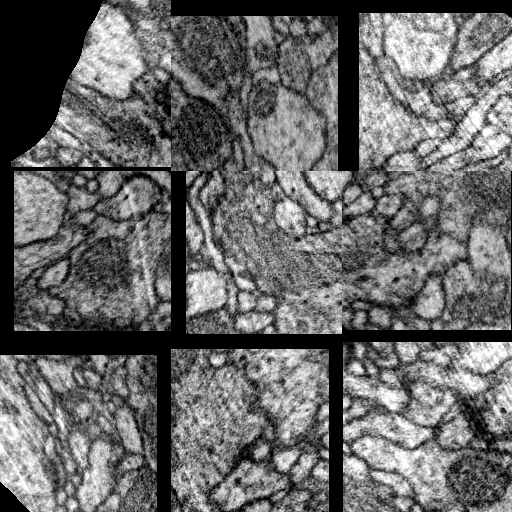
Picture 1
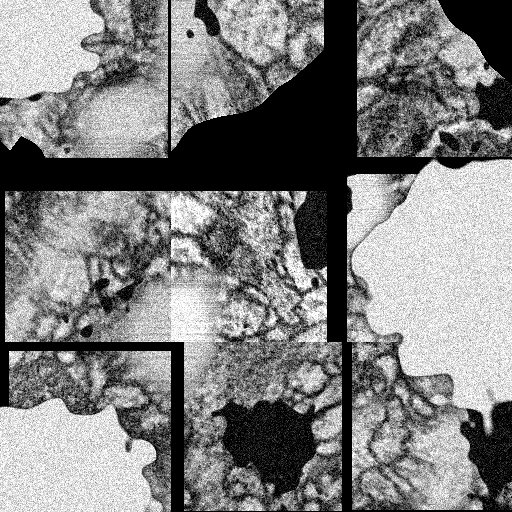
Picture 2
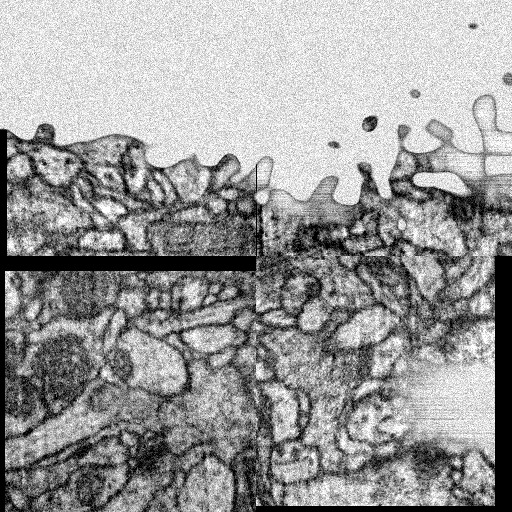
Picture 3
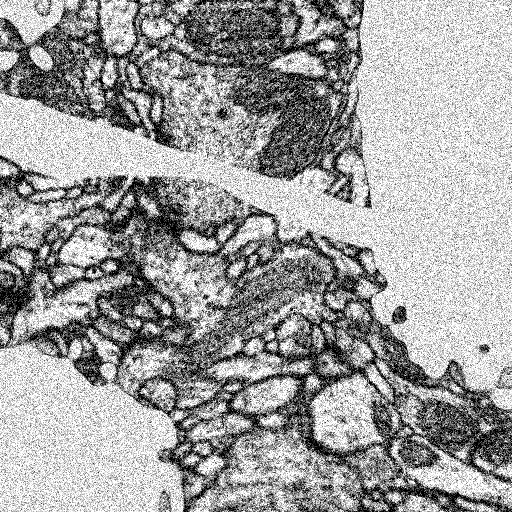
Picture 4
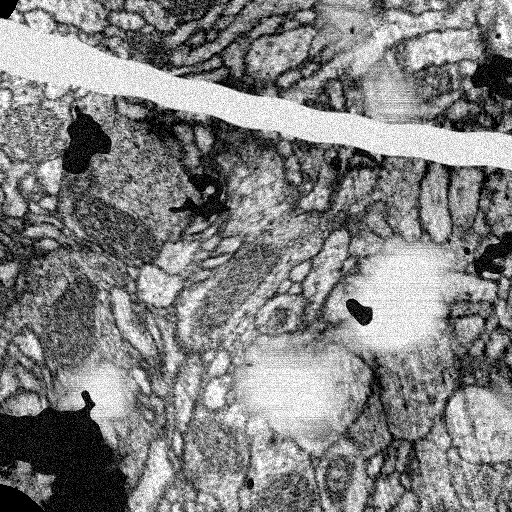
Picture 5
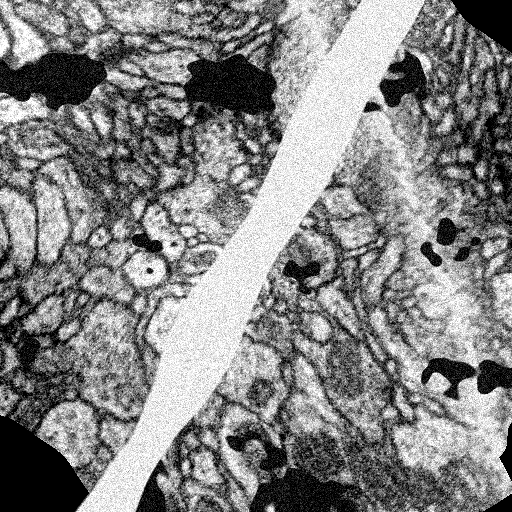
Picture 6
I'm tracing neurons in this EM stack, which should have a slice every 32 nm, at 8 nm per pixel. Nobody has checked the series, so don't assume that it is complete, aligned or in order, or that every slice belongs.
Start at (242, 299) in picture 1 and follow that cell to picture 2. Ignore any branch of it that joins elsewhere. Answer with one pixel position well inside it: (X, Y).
(46, 324)

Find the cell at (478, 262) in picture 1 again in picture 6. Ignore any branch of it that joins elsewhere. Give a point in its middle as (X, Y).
(54, 230)

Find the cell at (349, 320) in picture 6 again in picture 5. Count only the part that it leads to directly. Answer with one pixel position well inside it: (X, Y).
(186, 391)

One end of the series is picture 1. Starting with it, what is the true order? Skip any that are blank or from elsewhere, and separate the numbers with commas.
1, 2, 3, 4, 5, 6

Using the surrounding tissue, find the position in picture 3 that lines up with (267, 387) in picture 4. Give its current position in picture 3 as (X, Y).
(213, 332)

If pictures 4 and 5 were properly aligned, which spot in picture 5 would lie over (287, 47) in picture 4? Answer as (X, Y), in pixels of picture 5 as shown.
(38, 161)

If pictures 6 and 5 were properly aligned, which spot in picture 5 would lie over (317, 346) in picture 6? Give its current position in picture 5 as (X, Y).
(228, 413)

